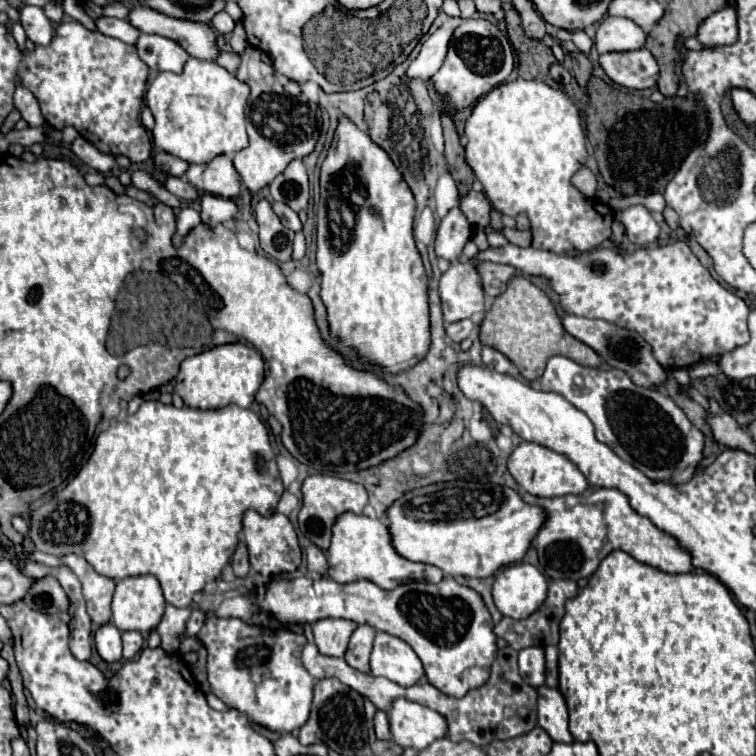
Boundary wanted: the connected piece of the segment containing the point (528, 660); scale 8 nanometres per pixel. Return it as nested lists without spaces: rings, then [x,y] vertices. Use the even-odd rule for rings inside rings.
[[[532,646],[532,648],[520,650],[518,666],[520,666],[520,676],[524,678],[524,682],[536,688],[544,684],[544,650],[542,648]]]

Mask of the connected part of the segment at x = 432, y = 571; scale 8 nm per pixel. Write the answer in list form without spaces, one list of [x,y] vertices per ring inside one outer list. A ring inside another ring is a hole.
[[[352,512],[340,514],[332,526],[332,542],[326,550],[328,558],[328,578],[336,582],[356,582],[356,580],[370,580],[384,590],[392,590],[397,585],[408,580],[424,580],[424,582],[440,582],[444,578],[442,570],[430,564],[410,562],[398,556],[392,548],[388,526],[378,522],[378,518],[358,516]]]

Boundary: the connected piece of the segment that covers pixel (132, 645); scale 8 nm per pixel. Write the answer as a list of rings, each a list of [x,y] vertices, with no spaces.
[[[122,632],[122,644],[124,644],[124,658],[130,660],[142,650],[144,636],[140,632]]]

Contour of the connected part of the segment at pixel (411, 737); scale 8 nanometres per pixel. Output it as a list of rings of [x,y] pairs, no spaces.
[[[396,698],[396,702],[392,702],[388,720],[392,740],[402,748],[410,746],[414,750],[428,748],[448,730],[446,720],[438,712],[428,710],[428,706],[420,706],[418,702],[406,698]]]

